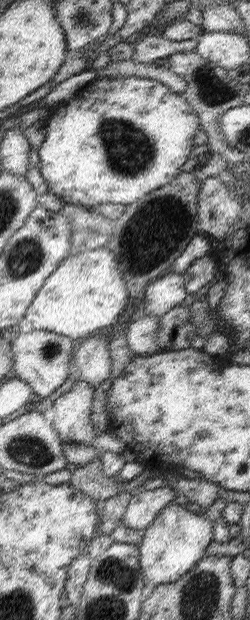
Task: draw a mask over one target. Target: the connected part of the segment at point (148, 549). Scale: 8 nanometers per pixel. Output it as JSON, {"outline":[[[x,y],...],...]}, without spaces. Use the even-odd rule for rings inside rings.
{"outline":[[[176,499],[167,505],[153,526],[146,530],[144,542],[141,544],[143,574],[146,576],[146,600],[152,597],[161,584],[173,583],[187,575],[207,556],[207,548],[213,542],[215,528],[211,518],[203,516],[203,513],[196,514]]]}

